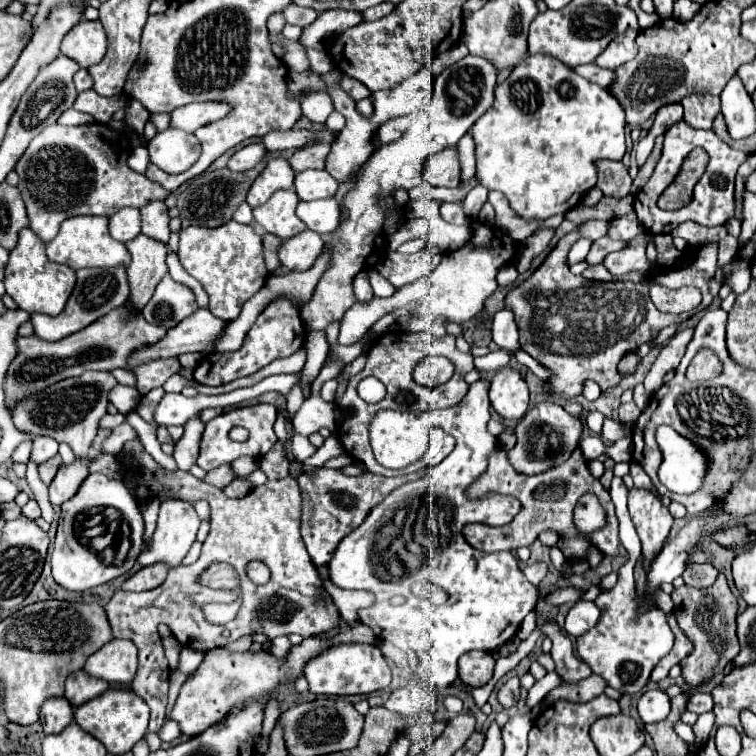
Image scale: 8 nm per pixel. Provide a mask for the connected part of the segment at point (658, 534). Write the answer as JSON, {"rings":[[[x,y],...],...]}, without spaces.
{"rings":[[[632,487],[628,491],[628,509],[634,521],[634,527],[638,531],[638,537],[642,541],[644,567],[648,571],[650,561],[662,549],[674,519],[668,507],[664,507],[656,495],[652,495],[646,489],[638,489],[638,487]]]}

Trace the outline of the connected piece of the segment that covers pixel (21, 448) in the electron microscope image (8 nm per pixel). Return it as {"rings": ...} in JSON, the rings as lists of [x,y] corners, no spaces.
{"rings":[[[24,441],[12,453],[12,461],[14,463],[28,463],[28,459],[30,459],[30,441]]]}

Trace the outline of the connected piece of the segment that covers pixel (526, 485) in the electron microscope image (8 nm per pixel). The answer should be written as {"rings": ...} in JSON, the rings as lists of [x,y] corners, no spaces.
{"rings":[[[498,447],[496,451],[492,451],[492,455],[488,457],[488,469],[466,489],[466,495],[470,499],[480,499],[484,495],[496,493],[496,495],[514,495],[524,507],[528,507],[528,511],[532,511],[532,515],[544,515],[544,531],[556,531],[558,535],[566,535],[566,537],[574,537],[576,527],[574,527],[574,509],[580,501],[580,497],[584,497],[586,493],[592,493],[598,497],[600,505],[606,509],[606,525],[598,531],[594,531],[592,535],[592,543],[604,553],[614,557],[616,549],[618,549],[618,519],[614,513],[614,505],[612,499],[608,497],[608,491],[602,487],[602,483],[598,479],[594,479],[586,467],[584,457],[580,455],[580,451],[576,449],[574,455],[570,457],[570,461],[566,461],[562,467],[550,469],[546,473],[540,475],[522,475],[516,473],[514,467],[508,461],[508,451],[504,447]]]}

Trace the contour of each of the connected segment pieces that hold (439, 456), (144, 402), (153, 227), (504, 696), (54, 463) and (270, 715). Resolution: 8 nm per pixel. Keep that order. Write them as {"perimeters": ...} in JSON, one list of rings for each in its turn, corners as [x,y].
{"perimeters":[[[[440,427],[430,429],[428,438],[428,449],[424,457],[418,459],[418,461],[424,461],[421,472],[440,463],[455,447],[455,439]]],[[[163,387],[152,389],[150,393],[146,393],[146,395],[140,399],[140,403],[138,403],[138,407],[136,407],[136,413],[138,413],[146,423],[150,423],[150,425],[154,425],[154,427],[158,427],[158,423],[154,421],[154,411],[156,411],[162,395],[164,395]]],[[[150,201],[140,209],[140,215],[142,215],[142,233],[168,243],[170,217],[164,201]]],[[[516,675],[510,677],[510,679],[498,689],[498,701],[500,701],[502,707],[514,705],[516,699],[518,699],[518,695],[520,695],[520,687],[518,687],[518,677],[516,677]]],[[[56,455],[56,457],[48,459],[48,461],[44,461],[42,465],[38,465],[38,473],[40,473],[40,479],[42,479],[42,481],[48,485],[48,483],[54,479],[54,475],[58,473],[60,465],[62,465],[62,459],[60,459],[60,455]]],[[[272,699],[265,707],[261,736],[268,737],[270,733],[272,733],[278,715],[280,715],[280,707],[278,707],[278,703]]]]}

